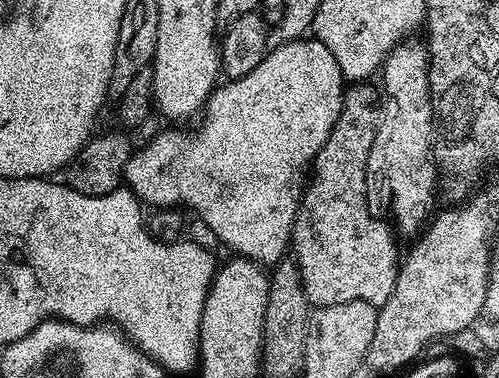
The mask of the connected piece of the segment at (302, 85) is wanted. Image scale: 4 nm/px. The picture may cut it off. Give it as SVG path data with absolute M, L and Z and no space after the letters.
M304 37L294 39L288 43L283 43L280 47L273 47L268 50L264 60L251 73L245 74L240 79L232 79L216 86L207 105L201 112L203 124L199 127L196 135L186 135L183 131L163 131L160 135L155 135L143 148L136 150L132 154L131 160L127 162L125 172L126 186L131 188L131 192L144 204L152 203L155 209L179 209L179 206L188 207L198 218L203 219L209 229L212 230L216 240L220 244L232 247L236 256L251 259L254 263L262 265L264 268L274 268L280 259L288 254L291 245L291 230L295 224L295 218L299 212L299 202L303 200L305 184L309 179L309 172L312 170L317 153L325 141L333 133L333 125L337 125L337 117L345 109L345 76L341 73L341 65L337 65L337 57L321 45L321 41L314 37Z

